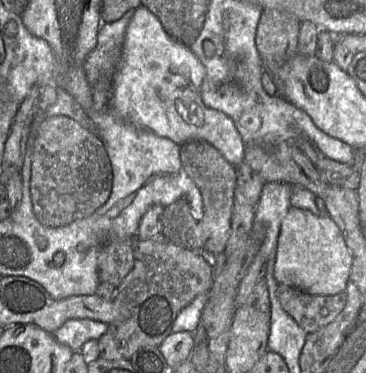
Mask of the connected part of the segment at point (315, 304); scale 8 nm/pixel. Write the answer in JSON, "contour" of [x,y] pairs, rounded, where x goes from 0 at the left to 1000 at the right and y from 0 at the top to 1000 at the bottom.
{"contour":[[[779,761],[760,764],[754,794],[779,836],[839,895],[904,866],[948,807],[945,780],[910,791],[852,791]]]}

